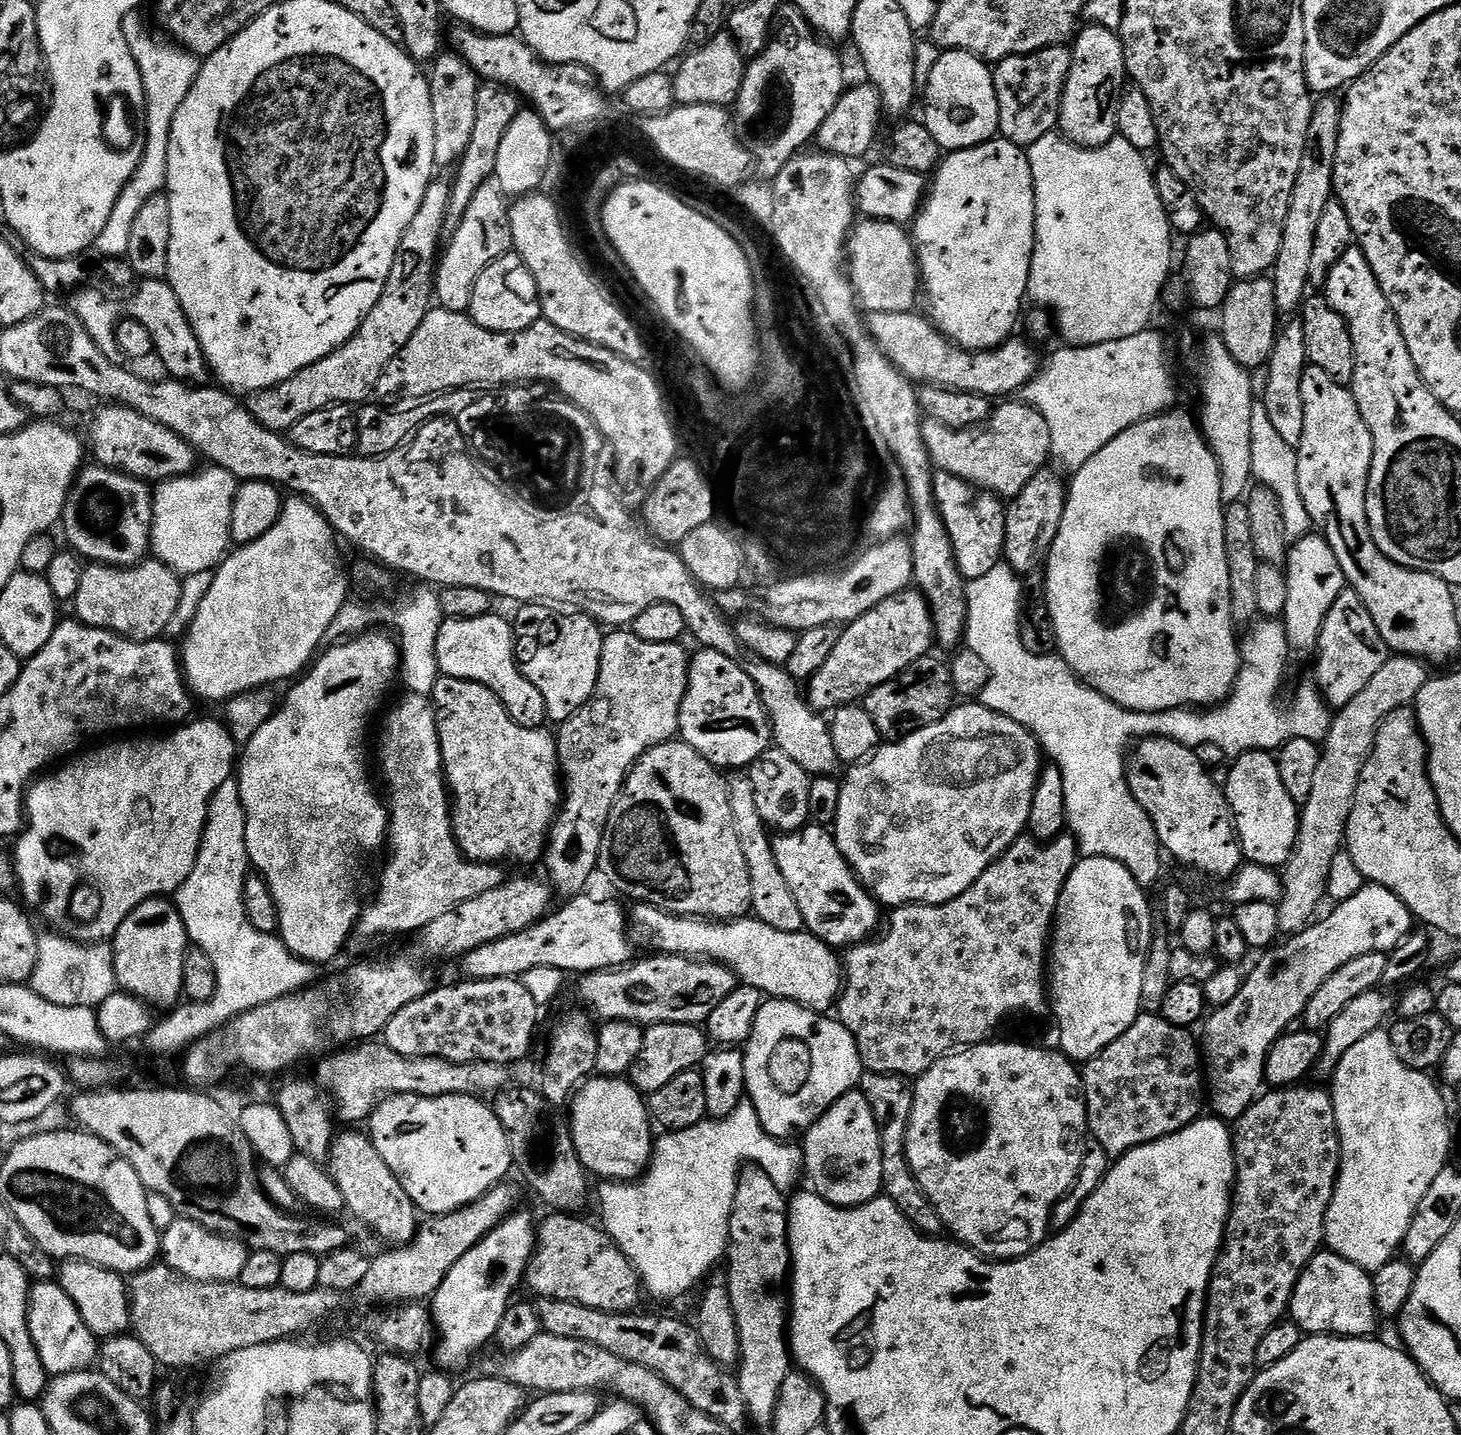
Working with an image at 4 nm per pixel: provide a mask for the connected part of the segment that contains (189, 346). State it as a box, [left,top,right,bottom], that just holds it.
[127,279,210,381]

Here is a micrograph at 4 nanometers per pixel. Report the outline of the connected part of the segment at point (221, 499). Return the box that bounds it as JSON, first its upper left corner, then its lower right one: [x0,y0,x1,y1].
[151,466,238,642]

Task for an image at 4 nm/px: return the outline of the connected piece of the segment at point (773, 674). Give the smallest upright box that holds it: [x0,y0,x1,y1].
[743,658,842,776]

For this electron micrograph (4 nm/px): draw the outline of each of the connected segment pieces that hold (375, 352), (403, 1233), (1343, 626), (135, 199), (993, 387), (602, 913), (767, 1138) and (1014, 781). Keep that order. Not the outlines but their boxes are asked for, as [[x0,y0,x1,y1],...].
[[246,178,452,434],[326,1131,422,1246],[1314,590,1389,710],[94,11,202,258],[866,311,1042,398],[462,895,633,980],[600,1098,804,1300],[834,702,1042,909]]

